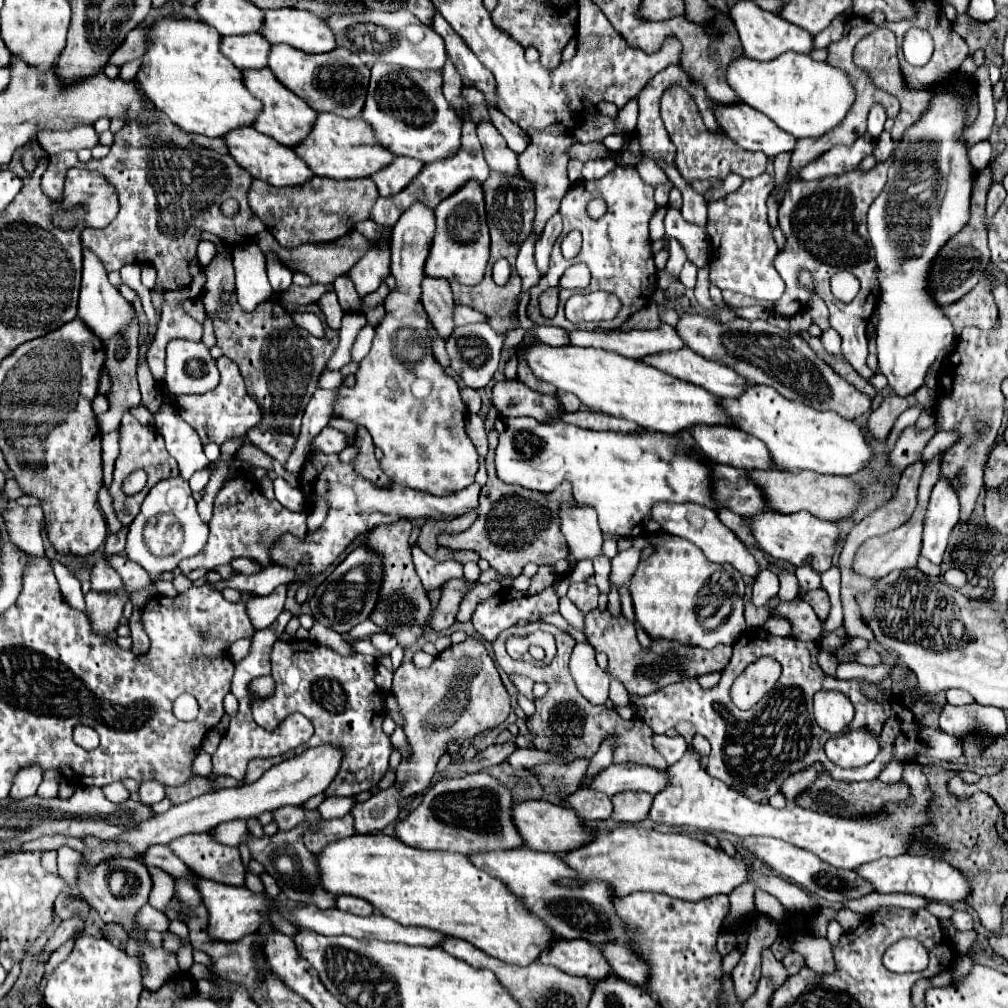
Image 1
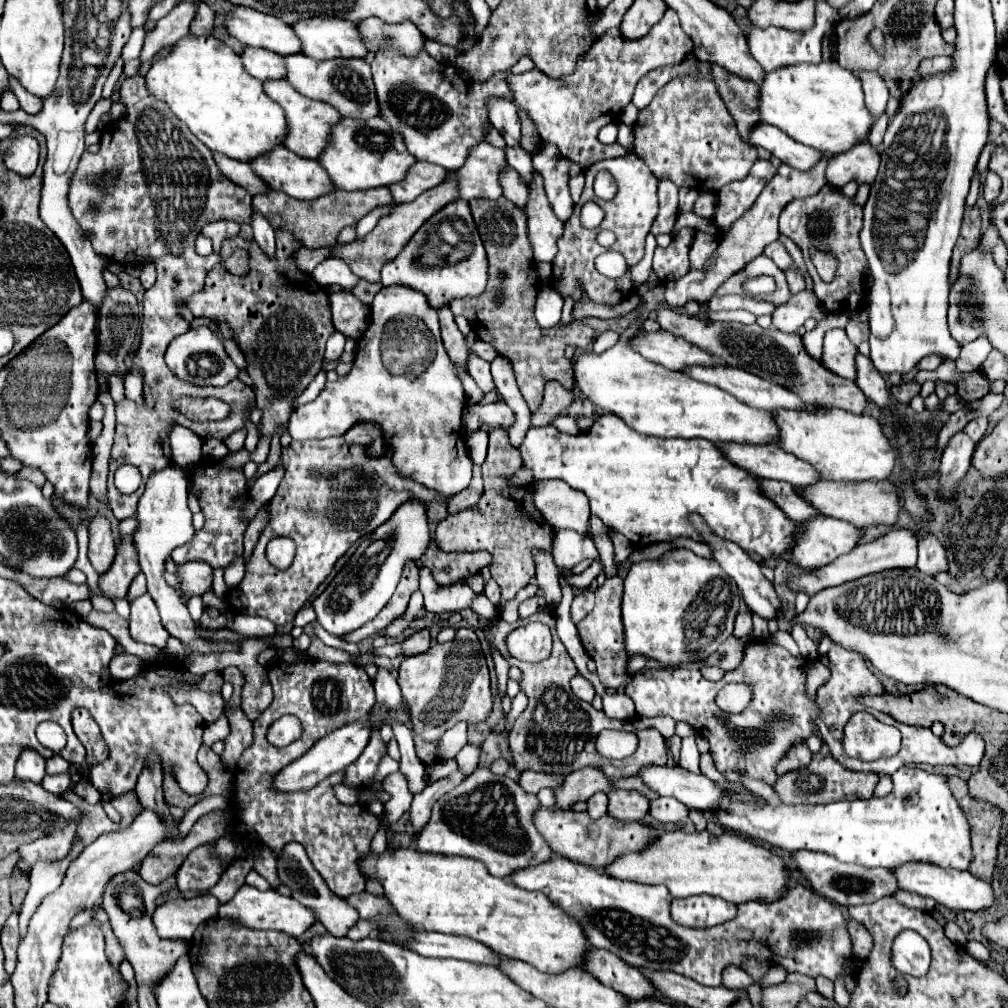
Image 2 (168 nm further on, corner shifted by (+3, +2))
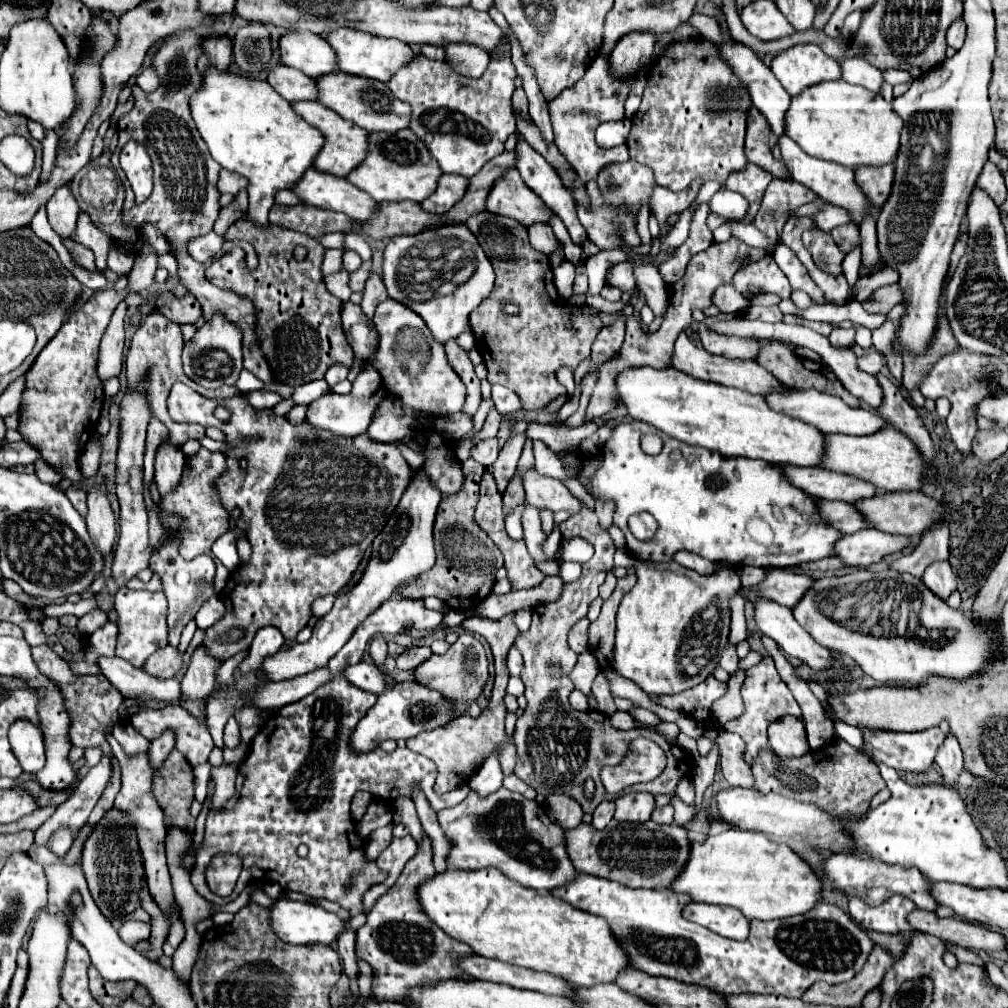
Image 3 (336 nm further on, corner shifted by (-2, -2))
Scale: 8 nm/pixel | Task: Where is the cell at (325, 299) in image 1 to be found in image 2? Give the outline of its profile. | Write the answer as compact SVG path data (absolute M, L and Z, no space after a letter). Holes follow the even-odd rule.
M340 332L332 334L332 336L330 336L330 340L328 340L328 344L326 344L324 360L326 360L326 362L336 362L336 360L340 360L342 350L344 350L344 342L346 342L346 338L344 338L344 336L340 336Z

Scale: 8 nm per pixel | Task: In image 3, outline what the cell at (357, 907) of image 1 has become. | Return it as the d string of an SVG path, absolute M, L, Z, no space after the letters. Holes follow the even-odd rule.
M423 834L415 856L405 864L397 884L391 886L389 892L375 902L375 906L367 914L365 926L357 930L357 956L367 960L373 972L377 974L377 980L373 982L373 988L371 988L371 994L377 1000L403 1002L407 986L427 984L443 978L467 976L455 966L455 958L471 954L471 950L465 944L449 938L441 928L429 922L423 910L417 906L415 890L423 880L431 878L433 872L435 868L433 868L431 838Z

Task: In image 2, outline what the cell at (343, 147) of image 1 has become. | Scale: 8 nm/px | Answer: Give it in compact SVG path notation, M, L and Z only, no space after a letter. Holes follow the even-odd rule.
M344 118L332 132L328 148L318 158L326 172L336 180L342 190L368 190L380 186L392 186L406 178L408 170L416 164L416 158L408 152L404 138L382 118L348 120ZM362 140L362 144L358 142Z

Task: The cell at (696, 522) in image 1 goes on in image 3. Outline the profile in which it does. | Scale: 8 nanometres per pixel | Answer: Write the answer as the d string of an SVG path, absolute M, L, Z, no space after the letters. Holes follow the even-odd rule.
M757 600L755 620L759 630L773 638L787 656L795 656L805 662L811 670L829 668L833 658L831 652L817 644L793 618L791 608L773 604L769 600Z

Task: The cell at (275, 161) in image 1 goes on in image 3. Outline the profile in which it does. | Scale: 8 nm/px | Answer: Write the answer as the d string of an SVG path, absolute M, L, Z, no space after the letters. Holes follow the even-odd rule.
M315 168L305 170L305 176L297 180L297 186L293 186L291 192L297 194L303 204L343 212L357 222L367 220L377 206L371 196L367 196L345 178L329 176L327 172L319 172Z

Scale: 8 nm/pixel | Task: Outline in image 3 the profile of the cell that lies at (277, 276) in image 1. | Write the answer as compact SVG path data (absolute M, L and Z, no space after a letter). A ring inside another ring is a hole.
M207 66L189 106L211 156L225 170L237 172L249 180L247 214L255 226L267 228L267 214L273 206L275 192L291 188L301 174L313 166L313 158L323 146L321 132L297 116L291 104L265 80L237 74L231 68L221 72L217 66Z

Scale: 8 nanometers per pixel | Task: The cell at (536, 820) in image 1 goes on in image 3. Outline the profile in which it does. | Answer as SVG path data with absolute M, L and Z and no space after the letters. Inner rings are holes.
M653 820L645 824L619 824L607 830L597 830L591 824L565 830L565 848L577 872L609 878L629 888L667 888L689 858L689 844L691 840L683 826L663 826Z

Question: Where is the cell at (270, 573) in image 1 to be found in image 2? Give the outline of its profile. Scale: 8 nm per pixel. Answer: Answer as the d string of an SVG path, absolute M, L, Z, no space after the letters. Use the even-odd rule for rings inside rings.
M194 596L192 597L187 604L191 618L194 621L198 621L202 616L203 610L203 601L202 597Z

